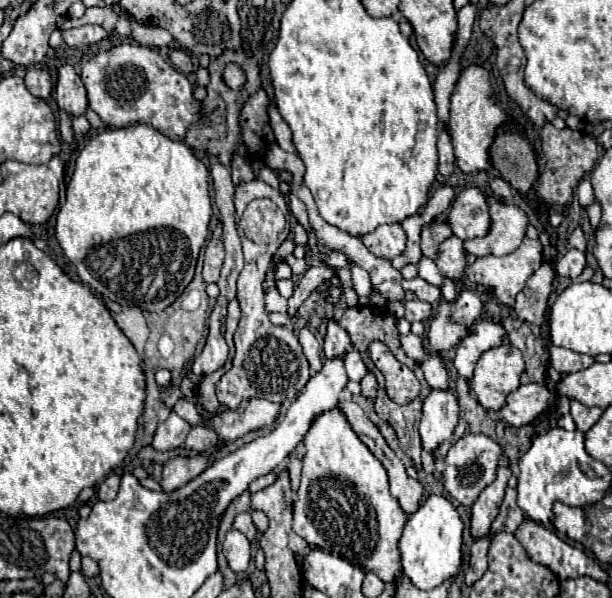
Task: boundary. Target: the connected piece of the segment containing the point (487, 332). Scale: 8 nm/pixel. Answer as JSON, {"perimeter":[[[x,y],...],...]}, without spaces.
{"perimeter":[[[478,319],[472,333],[466,335],[458,349],[456,349],[456,357],[454,357],[454,367],[458,369],[458,373],[466,379],[472,377],[474,365],[480,359],[480,355],[492,347],[502,345],[502,333],[506,333],[506,329],[502,327],[502,323],[498,321],[490,321],[490,319]]]}

